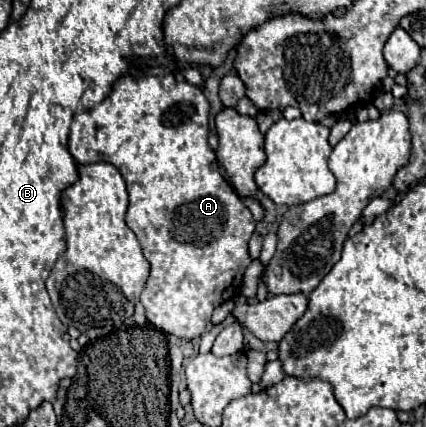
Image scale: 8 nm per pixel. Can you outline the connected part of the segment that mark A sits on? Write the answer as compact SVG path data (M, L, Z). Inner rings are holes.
M127 74L127 76L121 76L119 80L115 80L115 84L111 86L109 96L103 102L99 102L91 110L85 110L85 112L81 112L81 114L77 114L73 118L71 132L69 132L69 142L67 142L67 148L69 148L69 152L71 152L71 156L73 156L73 160L77 164L109 162L125 178L127 192L129 192L129 208L127 208L125 222L135 232L137 240L143 246L143 254L145 254L145 258L151 264L151 272L149 272L147 284L145 284L139 300L141 300L141 304L145 308L145 316L147 316L147 320L151 324L155 324L159 330L163 330L167 334L173 334L173 336L179 336L183 340L199 338L205 332L205 328L207 328L209 320L211 320L213 310L219 304L235 298L241 292L243 272L251 264L247 242L249 242L251 234L255 232L255 220L253 220L249 208L241 202L241 198L237 196L237 192L223 178L223 174L219 170L219 164L217 164L217 158L215 158L215 152L207 144L207 134L209 134L209 126L207 124L209 124L209 102L207 102L207 98L205 98L205 94L201 92L199 86L193 86L189 82L177 82L173 74L165 74L165 76L157 76L157 74Z

